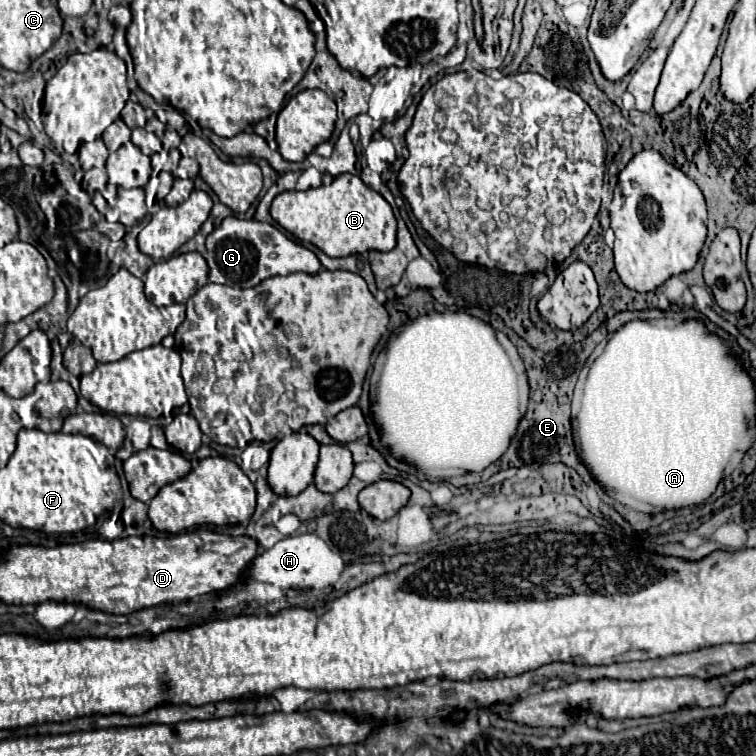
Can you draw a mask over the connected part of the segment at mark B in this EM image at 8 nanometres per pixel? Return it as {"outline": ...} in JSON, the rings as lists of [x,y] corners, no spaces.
{"outline":[[[343,173],[335,177],[329,185],[321,185],[317,189],[279,193],[271,203],[271,217],[293,237],[319,247],[329,257],[347,257],[347,255],[357,255],[373,249],[391,251],[397,243],[397,221],[391,205],[377,191],[367,187],[359,179],[359,175],[351,175],[351,173]]]}

